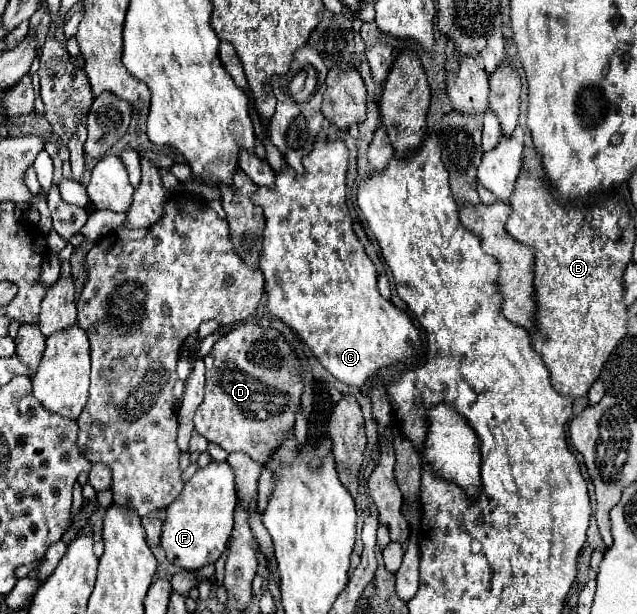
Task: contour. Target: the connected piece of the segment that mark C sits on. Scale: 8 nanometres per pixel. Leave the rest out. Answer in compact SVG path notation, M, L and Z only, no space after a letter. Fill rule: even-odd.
M315 141L311 153L307 157L303 157L303 167L305 167L305 173L303 175L297 175L291 167L285 167L281 171L275 173L275 187L259 187L255 191L255 195L251 197L251 201L255 201L261 209L263 209L263 215L265 215L265 233L263 233L263 249L261 249L261 259L259 259L259 269L263 271L265 275L265 293L267 293L267 309L273 317L281 319L283 323L287 323L291 329L297 331L297 335L307 343L307 347L313 351L313 355L321 361L321 365L339 381L347 383L347 385L353 385L353 387L359 387L359 389L365 389L365 385L375 379L377 371L381 367L389 367L393 363L399 363L399 361L409 361L413 355L415 355L415 349L419 347L419 331L417 327L411 323L411 319L401 311L397 309L391 301L383 299L381 293L377 291L377 269L373 265L373 261L367 257L365 253L365 247L361 245L361 241L357 239L357 235L353 233L353 227L351 227L351 217L349 217L349 209L347 209L347 203L345 203L345 173L347 173L347 147L343 145L343 141Z

